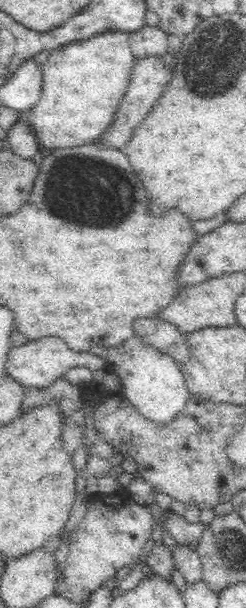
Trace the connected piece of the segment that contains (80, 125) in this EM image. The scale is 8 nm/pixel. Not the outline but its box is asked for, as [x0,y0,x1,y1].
[20,30,136,151]

